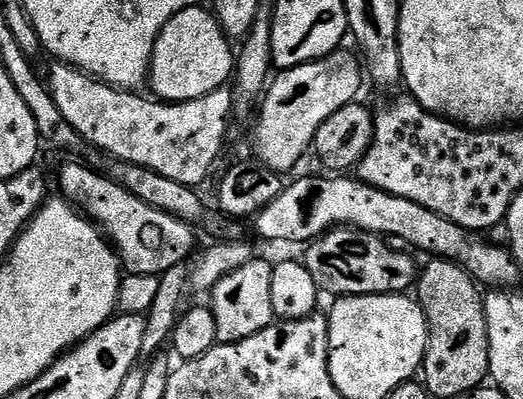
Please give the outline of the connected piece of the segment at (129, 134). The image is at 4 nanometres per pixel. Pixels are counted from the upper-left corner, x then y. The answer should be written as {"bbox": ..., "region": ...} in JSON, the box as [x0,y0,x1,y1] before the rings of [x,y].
{"bbox":[50,64,236,186],"region":[[[70,64],[51,65],[50,97],[60,106],[60,114],[68,118],[68,126],[83,136],[91,149],[99,148],[106,156],[156,170],[172,182],[202,186],[209,178],[230,132],[230,111],[236,96],[229,87],[217,88],[195,100],[145,100],[137,91],[113,88]]]}

